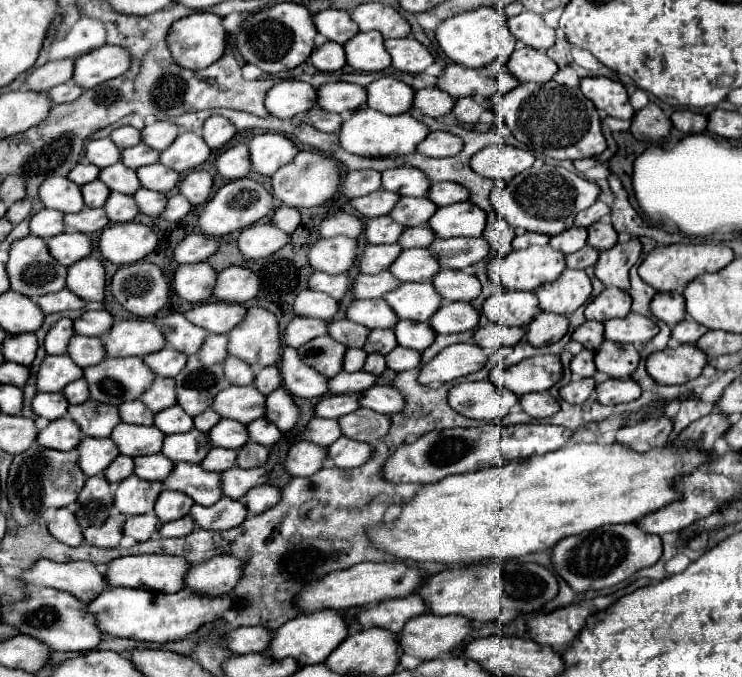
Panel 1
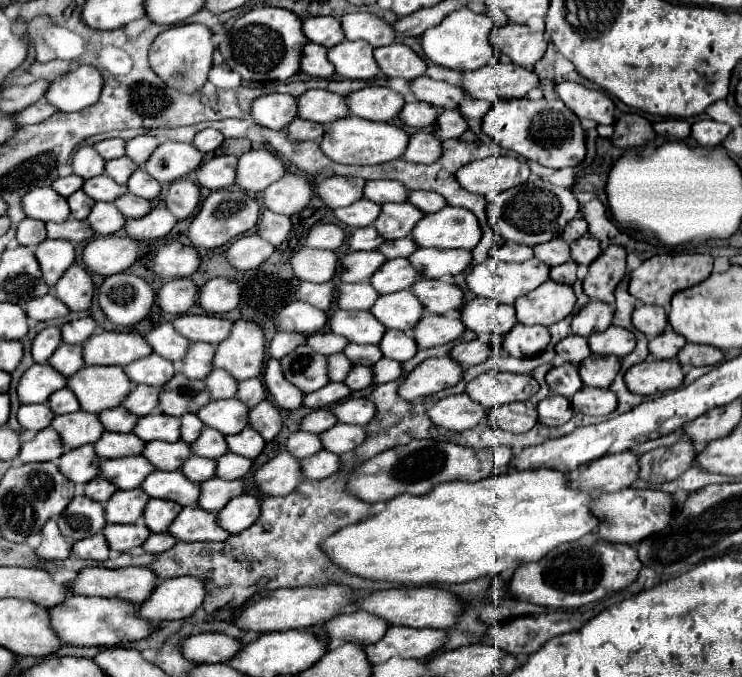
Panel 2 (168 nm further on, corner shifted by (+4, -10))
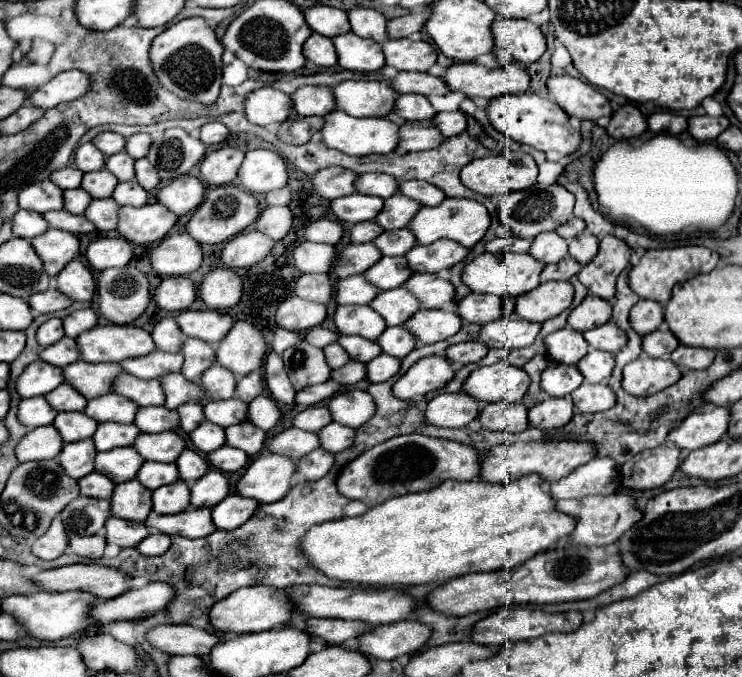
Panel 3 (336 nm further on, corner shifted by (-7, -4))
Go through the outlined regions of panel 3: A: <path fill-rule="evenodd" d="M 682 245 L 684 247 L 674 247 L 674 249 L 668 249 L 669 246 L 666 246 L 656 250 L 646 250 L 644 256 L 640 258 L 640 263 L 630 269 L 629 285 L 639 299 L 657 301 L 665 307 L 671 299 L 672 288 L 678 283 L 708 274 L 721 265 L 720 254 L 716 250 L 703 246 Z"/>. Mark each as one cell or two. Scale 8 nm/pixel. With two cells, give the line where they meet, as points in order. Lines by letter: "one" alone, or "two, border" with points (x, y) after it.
A: one

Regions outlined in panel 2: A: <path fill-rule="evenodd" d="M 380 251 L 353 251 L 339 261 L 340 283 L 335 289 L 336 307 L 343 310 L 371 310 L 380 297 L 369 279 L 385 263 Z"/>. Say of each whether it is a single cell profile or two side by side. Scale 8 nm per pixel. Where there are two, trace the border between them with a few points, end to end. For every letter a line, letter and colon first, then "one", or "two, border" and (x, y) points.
A: two, border (368, 281), (354, 282), (340, 282)

